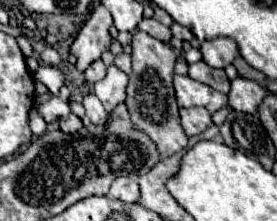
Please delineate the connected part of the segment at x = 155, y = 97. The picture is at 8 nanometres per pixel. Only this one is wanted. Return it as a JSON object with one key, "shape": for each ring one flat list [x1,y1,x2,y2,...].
{"shape":[[143,31,133,33,133,73,129,75,125,105,131,115,131,123,137,131,149,135,149,139,159,147,159,157,167,159,173,153,187,147,187,135,179,123,179,107,173,91,173,67,175,53,171,45,153,39]]}

